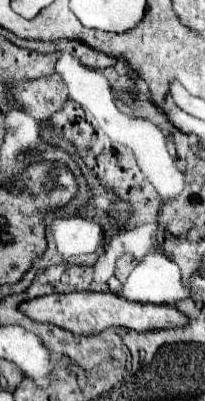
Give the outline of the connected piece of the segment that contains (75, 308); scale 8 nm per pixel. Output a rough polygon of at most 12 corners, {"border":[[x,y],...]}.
{"border":[[114,293],[44,295],[18,305],[76,335],[180,327],[170,305]]}

